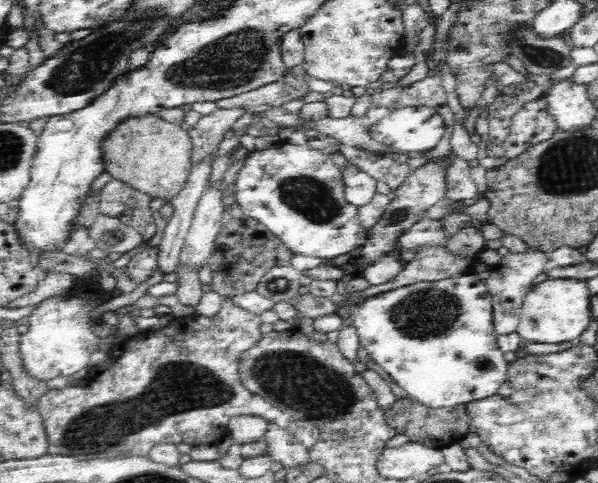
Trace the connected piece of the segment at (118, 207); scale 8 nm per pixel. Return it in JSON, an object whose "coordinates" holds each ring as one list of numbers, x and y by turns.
{"coordinates":[[116,178,100,190,98,211,132,226,142,238,142,246,156,234,155,218,148,195,124,184]]}

